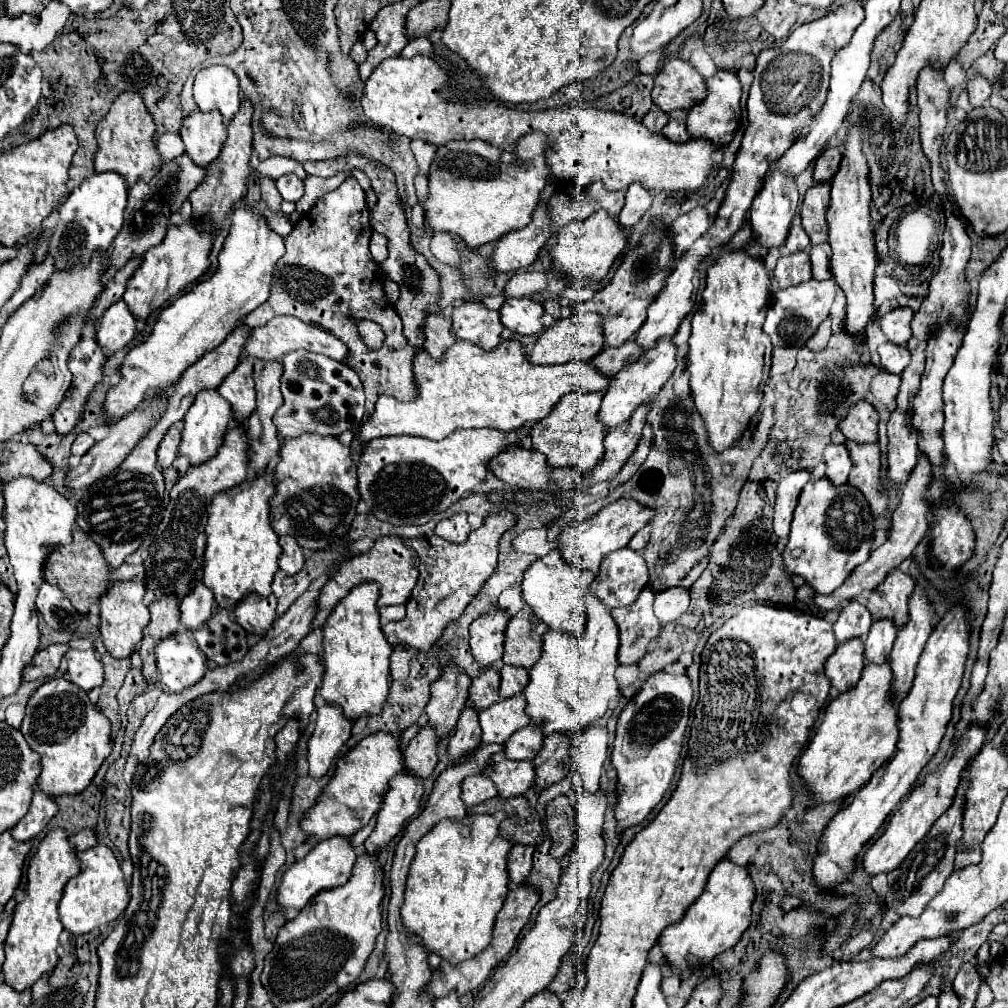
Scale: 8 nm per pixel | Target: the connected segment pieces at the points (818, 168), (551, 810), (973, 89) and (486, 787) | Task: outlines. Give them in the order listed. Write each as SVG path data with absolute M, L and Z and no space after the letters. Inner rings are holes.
M826 146L824 152L814 162L814 182L828 182L834 172L838 172L842 160L842 150Z
M558 796L546 806L546 828L552 838L550 854L554 858L564 856L574 846L572 838L572 826L574 826L574 810L568 796Z
M974 74L968 80L966 90L968 90L968 96L970 96L970 104L972 106L982 106L982 102L988 100L990 94L992 94L992 84L982 74Z
M474 774L474 776L466 776L466 780L462 782L462 802L470 808L476 804L482 804L484 800L496 796L498 790L494 788L494 782L486 776L486 774Z

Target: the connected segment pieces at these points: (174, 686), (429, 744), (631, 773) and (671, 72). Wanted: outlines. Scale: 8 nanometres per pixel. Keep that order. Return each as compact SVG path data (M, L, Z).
M176 632L156 648L158 682L164 692L182 692L196 684L206 672L206 656L198 648L192 632Z
M422 724L418 734L410 740L408 748L404 750L406 768L410 768L420 778L428 778L438 762L436 748L438 748L438 732L430 724Z
M656 672L642 684L640 692L626 704L626 708L618 716L612 766L618 772L618 800L614 818L620 830L640 824L664 798L682 750L682 738L690 716L690 702L692 686L686 674L670 676L666 672Z
M668 60L654 78L652 100L662 112L688 110L706 98L706 82L686 60Z

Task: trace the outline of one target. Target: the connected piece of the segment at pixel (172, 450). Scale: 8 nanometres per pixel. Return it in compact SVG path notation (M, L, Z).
M172 426L166 432L166 436L164 436L164 440L160 442L160 448L158 448L158 464L162 468L172 466L172 462L178 456L178 444L180 444L180 430Z

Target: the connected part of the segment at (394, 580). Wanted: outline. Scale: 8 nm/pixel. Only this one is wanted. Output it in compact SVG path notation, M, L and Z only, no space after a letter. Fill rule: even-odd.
M382 536L376 540L376 544L364 552L364 556L354 556L348 562L344 562L336 576L328 580L328 584L322 588L320 600L318 600L318 616L314 618L314 628L320 628L332 608L342 600L358 582L378 582L380 584L380 600L378 606L390 606L390 604L406 604L410 598L410 592L418 580L418 566L416 566L416 552L404 542L402 536Z

